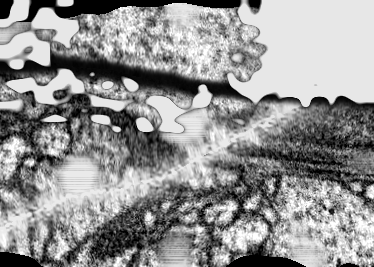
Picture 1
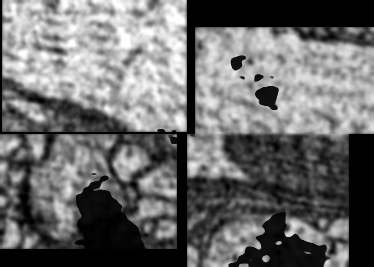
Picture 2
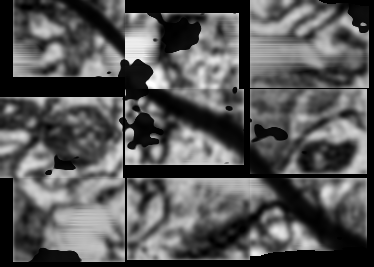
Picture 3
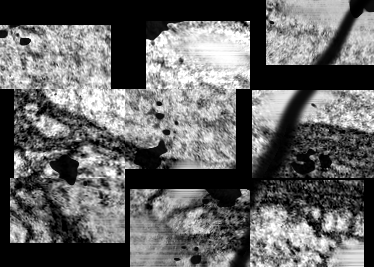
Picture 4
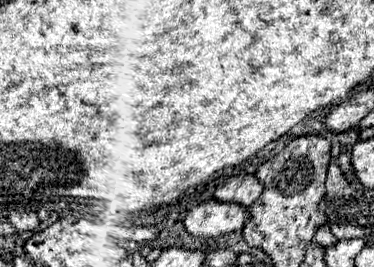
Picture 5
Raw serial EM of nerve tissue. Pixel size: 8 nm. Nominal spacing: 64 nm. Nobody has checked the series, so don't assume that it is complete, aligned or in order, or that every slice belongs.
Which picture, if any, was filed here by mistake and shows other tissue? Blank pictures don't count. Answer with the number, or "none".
3

